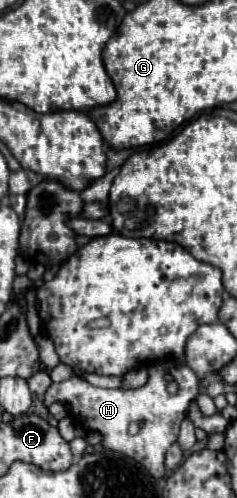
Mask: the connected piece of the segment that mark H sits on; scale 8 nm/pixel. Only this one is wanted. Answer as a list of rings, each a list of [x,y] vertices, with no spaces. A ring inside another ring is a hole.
[[[159,362],[149,366],[149,380],[141,388],[135,388],[135,390],[97,388],[79,376],[71,376],[65,382],[49,386],[49,390],[45,392],[45,404],[49,406],[57,400],[67,402],[69,416],[77,420],[81,426],[85,426],[87,430],[99,432],[103,436],[105,448],[111,448],[115,452],[121,452],[133,458],[135,462],[145,466],[145,470],[153,478],[161,478],[165,476],[165,464],[163,464],[165,452],[173,442],[177,442],[179,426],[187,414],[191,400],[197,396],[197,392],[199,392],[199,386],[197,386],[195,372],[191,372],[189,368],[177,368],[171,362]],[[167,376],[171,376],[175,384],[179,386],[175,394],[169,394],[167,390]],[[131,422],[141,424],[141,430],[135,436],[127,432],[127,426]]]

